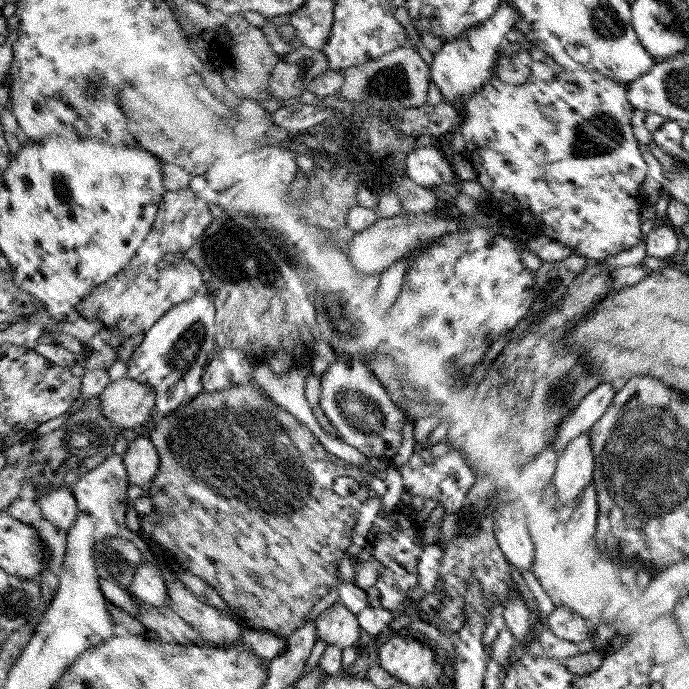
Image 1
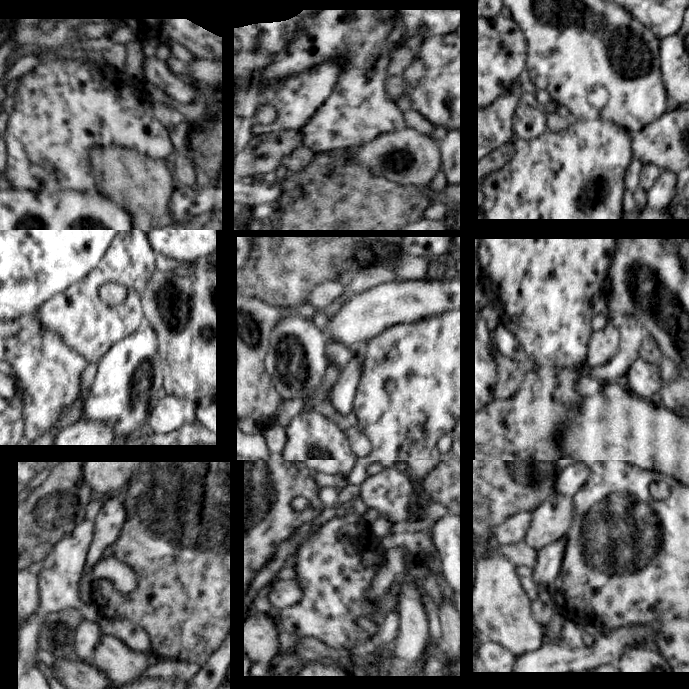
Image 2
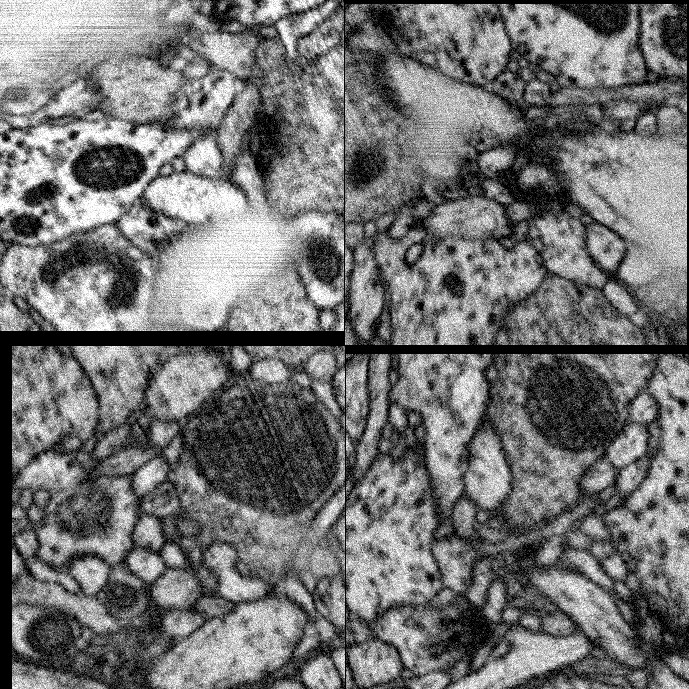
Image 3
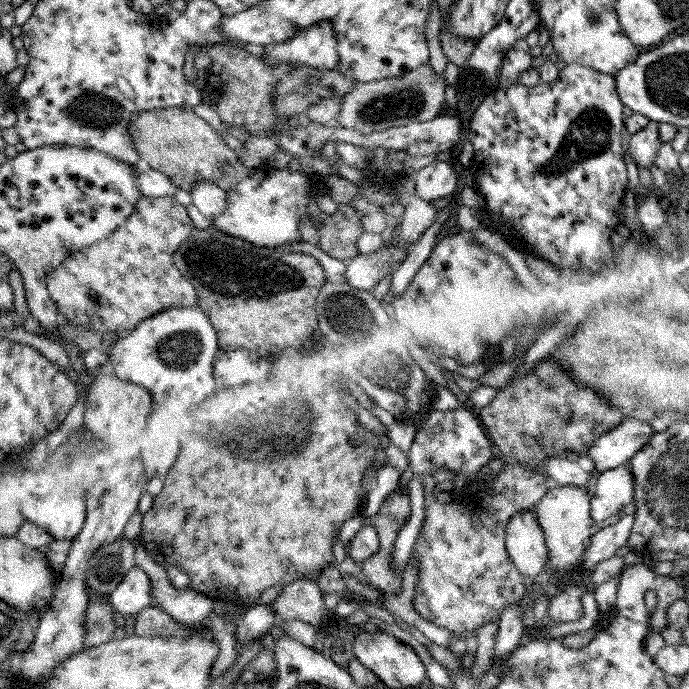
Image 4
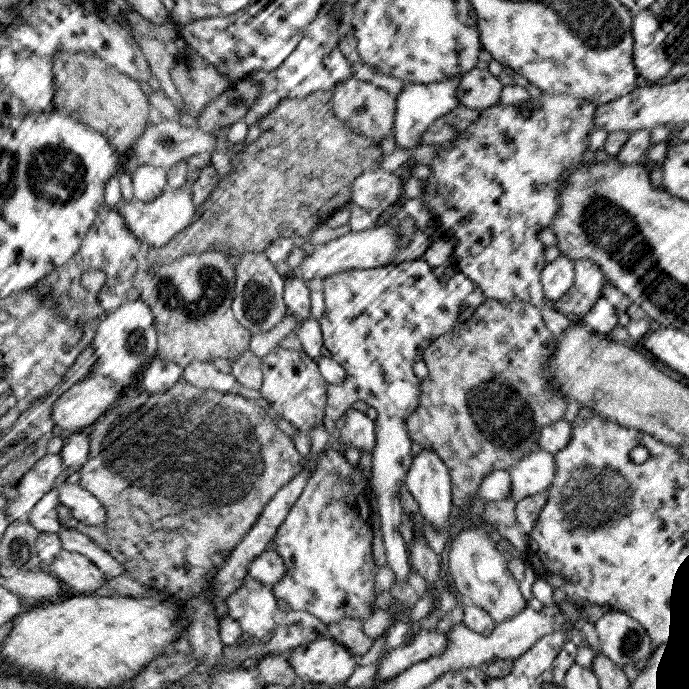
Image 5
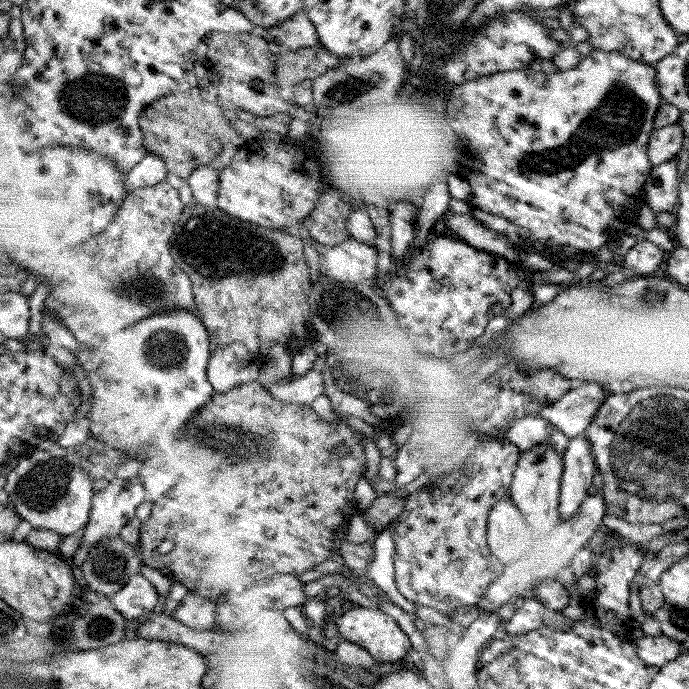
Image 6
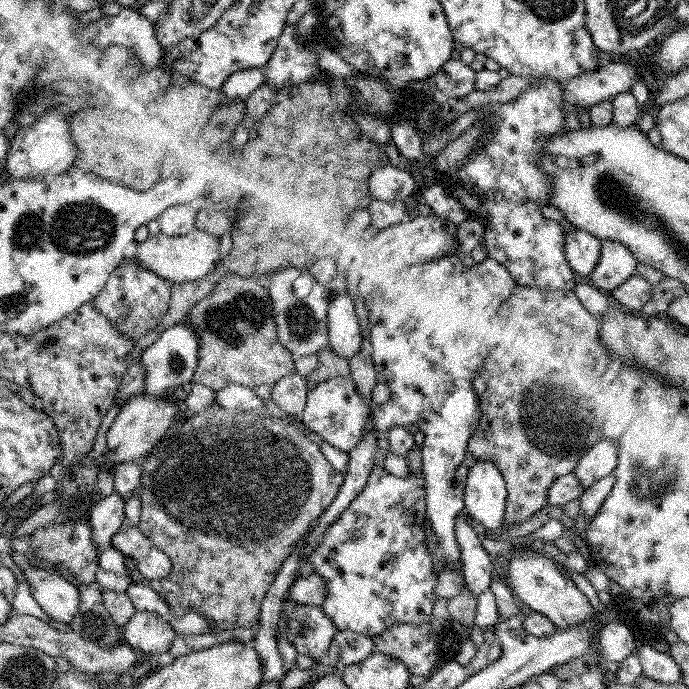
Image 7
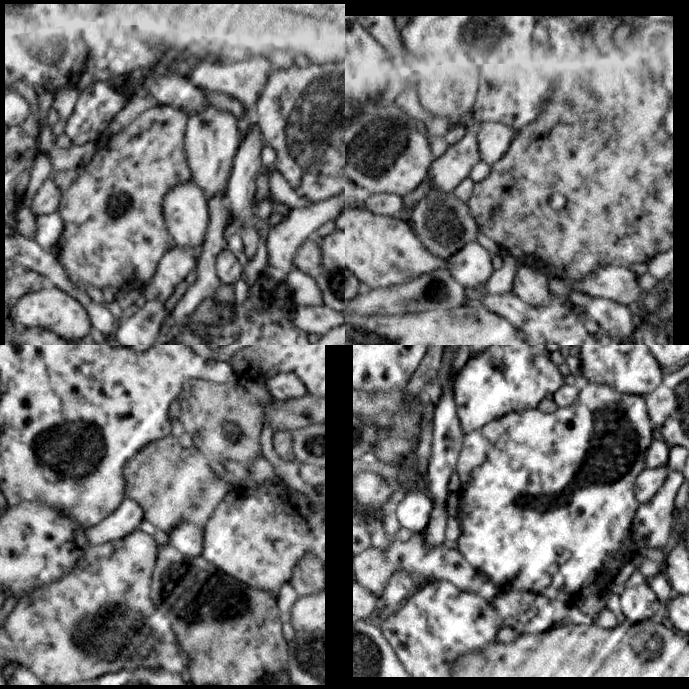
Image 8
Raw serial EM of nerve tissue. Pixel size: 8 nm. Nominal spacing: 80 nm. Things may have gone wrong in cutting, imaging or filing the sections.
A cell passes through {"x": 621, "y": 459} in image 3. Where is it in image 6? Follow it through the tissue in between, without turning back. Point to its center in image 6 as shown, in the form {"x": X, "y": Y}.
{"x": 580, "y": 466}

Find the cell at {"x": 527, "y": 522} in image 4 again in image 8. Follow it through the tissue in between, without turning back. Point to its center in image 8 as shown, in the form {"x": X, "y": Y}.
{"x": 185, "y": 215}

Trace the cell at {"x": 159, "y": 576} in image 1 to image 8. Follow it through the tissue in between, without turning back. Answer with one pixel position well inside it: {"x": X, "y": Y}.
{"x": 473, "y": 266}

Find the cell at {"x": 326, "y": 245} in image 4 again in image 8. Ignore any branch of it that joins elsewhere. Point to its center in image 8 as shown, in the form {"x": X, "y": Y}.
{"x": 309, "y": 578}

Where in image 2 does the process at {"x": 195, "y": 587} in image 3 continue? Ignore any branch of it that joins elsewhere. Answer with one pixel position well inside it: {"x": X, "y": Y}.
{"x": 123, "y": 666}

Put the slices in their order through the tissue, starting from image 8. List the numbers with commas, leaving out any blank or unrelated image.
8, 6, 4, 1, 2, 5, 7, 3

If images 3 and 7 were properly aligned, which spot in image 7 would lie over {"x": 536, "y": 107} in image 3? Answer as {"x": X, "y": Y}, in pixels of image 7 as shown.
{"x": 487, "y": 100}

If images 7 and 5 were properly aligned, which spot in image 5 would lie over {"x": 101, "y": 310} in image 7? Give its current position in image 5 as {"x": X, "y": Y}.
{"x": 73, "y": 276}

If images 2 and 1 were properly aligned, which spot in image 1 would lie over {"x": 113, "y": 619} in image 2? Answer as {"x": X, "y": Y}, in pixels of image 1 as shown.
{"x": 176, "y": 565}

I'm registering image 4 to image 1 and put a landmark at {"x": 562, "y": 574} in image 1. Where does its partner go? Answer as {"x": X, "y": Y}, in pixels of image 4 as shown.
{"x": 566, "y": 564}

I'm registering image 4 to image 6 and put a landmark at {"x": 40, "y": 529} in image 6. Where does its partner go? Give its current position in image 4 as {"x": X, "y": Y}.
{"x": 38, "y": 529}

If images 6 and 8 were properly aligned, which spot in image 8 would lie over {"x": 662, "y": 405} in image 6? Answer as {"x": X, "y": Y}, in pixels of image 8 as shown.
{"x": 338, "y": 83}

